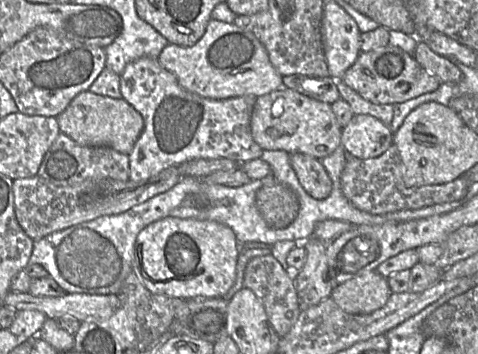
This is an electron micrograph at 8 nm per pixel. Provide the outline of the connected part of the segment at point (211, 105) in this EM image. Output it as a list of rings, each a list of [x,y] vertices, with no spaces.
[[[142,57],[128,63],[120,75],[122,98],[133,106],[143,117],[144,127],[129,156],[129,179],[144,181],[156,176],[170,166],[178,166],[194,159],[227,158],[238,164],[260,158],[263,149],[254,141],[251,134],[251,114],[256,96],[244,95],[223,100],[202,97],[184,89],[176,76],[166,70],[157,58]]]

